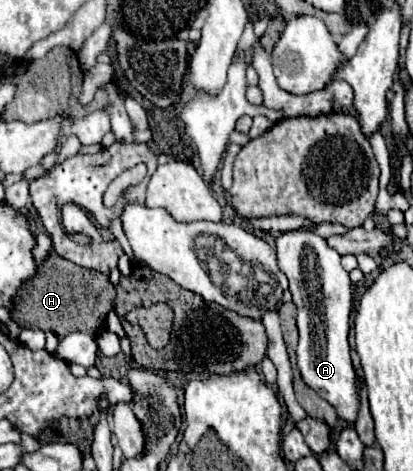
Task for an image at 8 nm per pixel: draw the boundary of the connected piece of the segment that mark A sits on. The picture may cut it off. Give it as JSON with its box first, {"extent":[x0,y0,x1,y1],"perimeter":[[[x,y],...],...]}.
{"extent":[276,232,358,422],"perimeter":[[[284,232],[280,238],[276,238],[278,246],[278,266],[286,274],[290,282],[292,302],[296,304],[296,326],[300,332],[300,342],[296,348],[296,360],[298,370],[302,374],[302,380],[324,400],[328,400],[336,412],[338,418],[344,422],[354,422],[358,416],[358,388],[356,388],[356,376],[350,360],[350,344],[348,344],[348,330],[350,330],[350,312],[352,312],[352,282],[348,272],[340,266],[340,254],[326,246],[326,240],[312,234],[312,232]]]}

